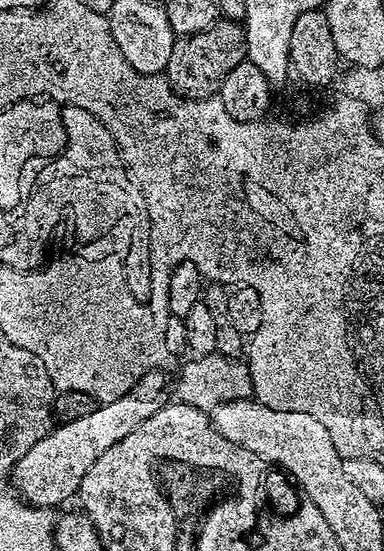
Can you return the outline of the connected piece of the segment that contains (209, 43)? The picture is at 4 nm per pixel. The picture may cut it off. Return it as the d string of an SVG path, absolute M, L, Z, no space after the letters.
M223 18L216 21L210 30L202 30L198 34L177 36L174 46L170 50L170 62L166 69L168 84L186 100L205 100L207 96L215 96L220 91L222 82L234 66L245 63L248 51L244 45L244 25L234 20Z

